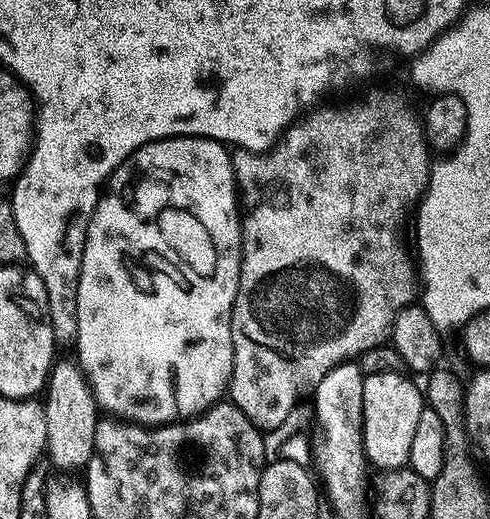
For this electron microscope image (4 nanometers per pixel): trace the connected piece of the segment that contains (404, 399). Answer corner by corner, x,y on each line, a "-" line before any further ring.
401,371
385,372
366,376
363,382
364,410
362,411
362,449
366,452
366,459
381,470
391,468
405,468
410,463
412,438
418,425
420,414
424,407
424,392
409,380
409,375
401,376

